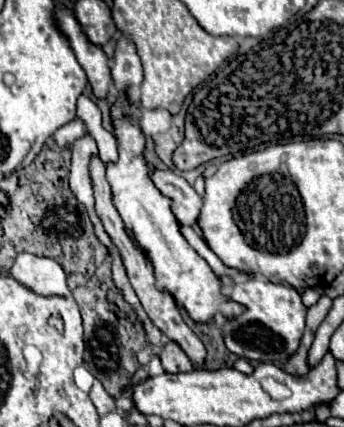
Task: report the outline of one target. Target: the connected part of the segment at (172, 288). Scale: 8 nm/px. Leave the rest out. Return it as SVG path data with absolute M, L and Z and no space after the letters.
M128 96L118 98L116 104L110 106L112 132L118 144L118 160L106 164L106 180L112 188L112 204L124 220L126 228L132 232L136 244L142 248L146 258L154 266L156 288L168 292L176 304L184 306L188 316L194 322L208 322L216 314L222 314L226 320L236 318L246 308L228 296L222 294L222 282L212 272L208 262L196 254L196 250L186 242L180 232L180 222L172 212L172 200L164 196L152 182L152 164L144 156L146 136L140 124L130 116L132 100Z

